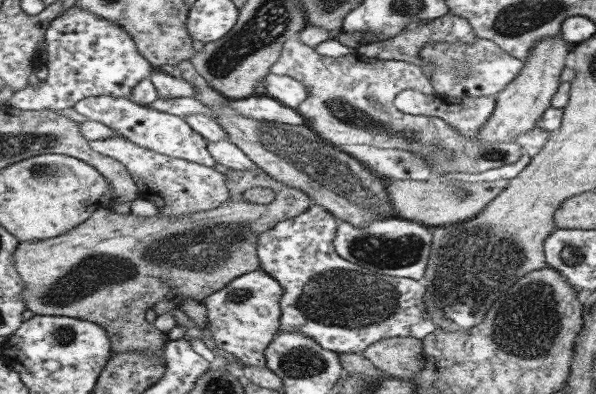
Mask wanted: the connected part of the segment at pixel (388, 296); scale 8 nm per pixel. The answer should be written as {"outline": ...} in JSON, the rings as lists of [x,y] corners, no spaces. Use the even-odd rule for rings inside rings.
{"outline":[[[312,203],[306,212],[282,220],[258,236],[257,255],[260,270],[282,285],[280,332],[302,332],[322,348],[336,353],[362,353],[368,346],[384,339],[411,337],[423,340],[437,325],[425,314],[426,285],[420,281],[390,277],[368,271],[344,260],[334,248],[337,219],[321,205]]]}

